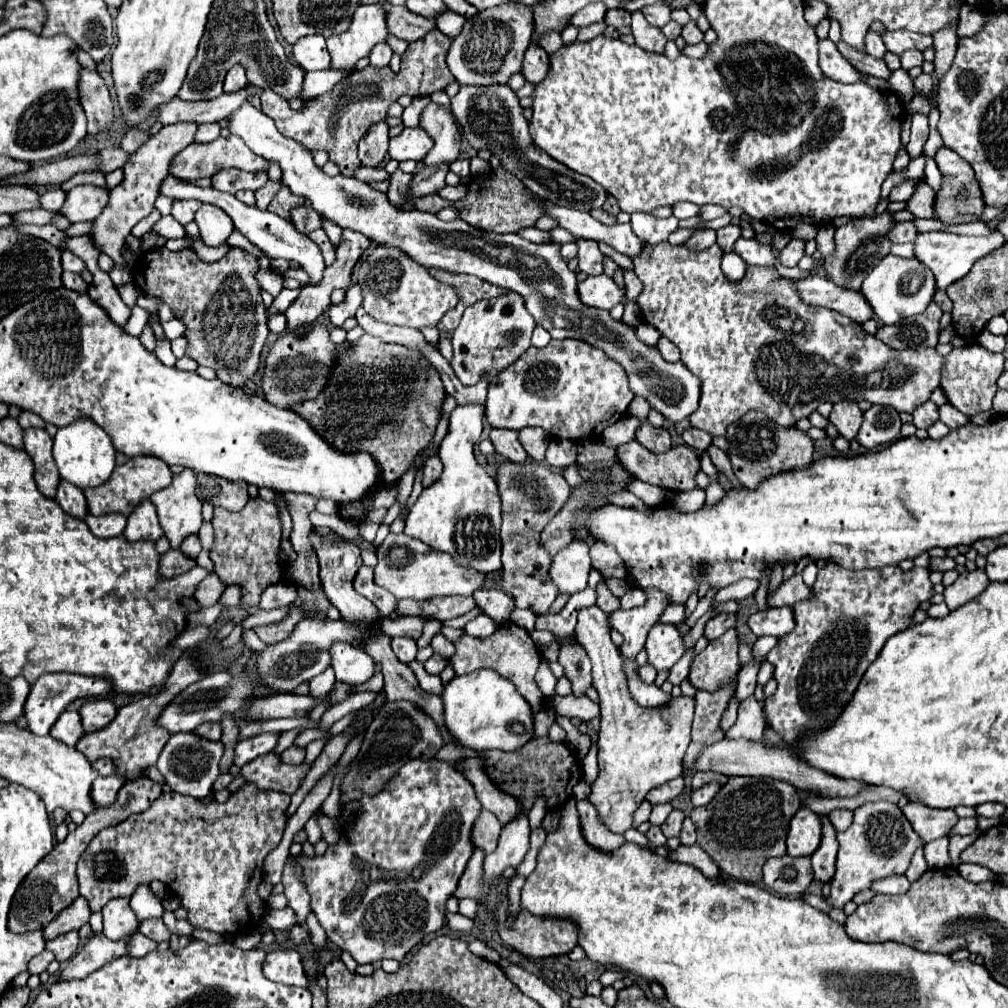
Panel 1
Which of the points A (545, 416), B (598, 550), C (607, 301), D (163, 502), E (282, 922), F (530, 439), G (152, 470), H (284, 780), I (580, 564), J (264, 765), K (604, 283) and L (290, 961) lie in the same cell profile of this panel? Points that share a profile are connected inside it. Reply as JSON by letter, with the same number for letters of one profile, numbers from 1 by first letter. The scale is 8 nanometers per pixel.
{"A":1,"B":2,"C":3,"D":4,"E":5,"F":6,"G":7,"H":8,"I":9,"J":8,"K":3,"L":10}

